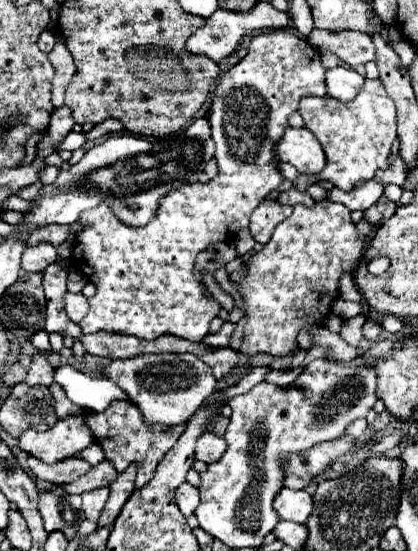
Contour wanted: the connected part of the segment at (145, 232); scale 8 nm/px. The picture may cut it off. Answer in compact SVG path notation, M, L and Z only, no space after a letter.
M286 29L266 31L252 37L248 55L220 77L212 97L208 119L212 139L216 143L218 175L208 183L192 183L170 191L158 207L158 215L144 227L130 227L122 223L108 203L100 203L80 215L78 223L82 225L82 231L76 235L70 261L90 283L96 285L96 295L90 297L90 311L80 323L84 333L112 331L138 335L142 339L156 339L158 335L172 333L188 341L202 341L208 335L208 325L214 317L218 317L222 305L204 293L202 283L194 281L192 263L208 245L230 241L238 235L238 231L248 229L250 213L284 181L274 147L290 127L288 117L298 111L300 101L304 97L323 97L327 94L325 71L320 63L320 53L308 45L308 41Z

